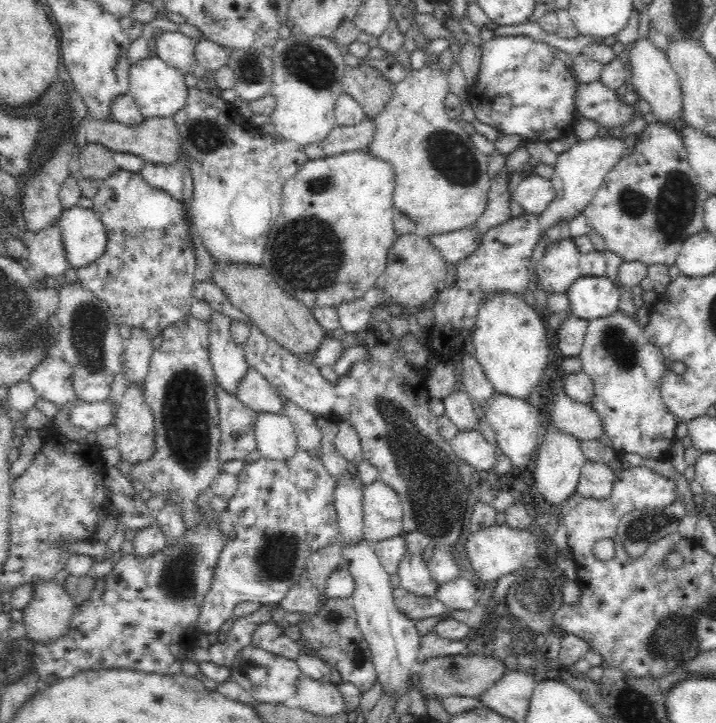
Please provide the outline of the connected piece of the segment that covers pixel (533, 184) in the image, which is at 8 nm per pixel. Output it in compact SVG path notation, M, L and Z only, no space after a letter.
M536 174L513 182L512 198L520 204L524 212L540 214L555 197L554 185L551 179Z

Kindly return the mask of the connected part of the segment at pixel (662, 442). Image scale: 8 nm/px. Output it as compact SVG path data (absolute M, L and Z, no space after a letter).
M621 309L605 318L592 319L585 334L585 339L579 354L582 361L582 372L592 380L595 394L592 408L596 410L606 436L613 440L612 446L619 453L636 453L646 458L662 458L664 452L670 450L676 441L675 428L678 417L668 410L661 396L661 382L665 371L665 358L648 337L644 334L632 316L628 316Z

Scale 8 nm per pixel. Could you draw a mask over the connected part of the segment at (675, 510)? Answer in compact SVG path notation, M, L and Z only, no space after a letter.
M676 499L668 508L646 508L626 513L619 522L618 538L630 560L643 556L649 544L680 529L686 507Z

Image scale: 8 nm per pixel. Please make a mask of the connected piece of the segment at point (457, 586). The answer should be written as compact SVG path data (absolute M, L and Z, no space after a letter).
M460 576L452 582L437 586L435 595L448 609L468 612L477 606L479 590L468 579Z

